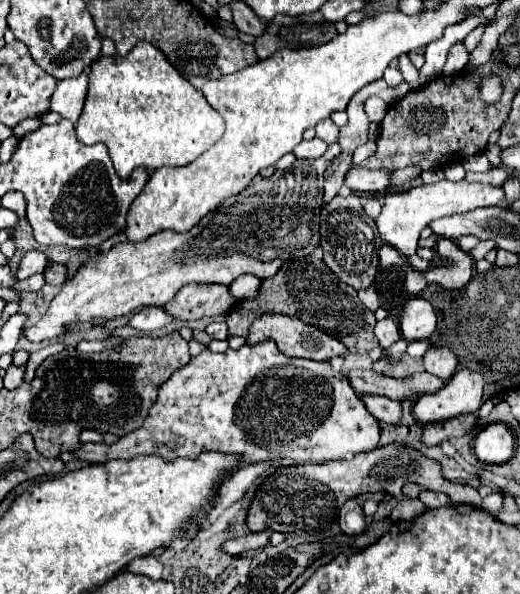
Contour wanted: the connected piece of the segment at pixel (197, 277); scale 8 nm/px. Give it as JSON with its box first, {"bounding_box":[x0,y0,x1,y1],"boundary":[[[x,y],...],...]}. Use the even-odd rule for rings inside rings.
{"bounding_box":[24,157,328,343],"boundary":[[[318,157],[318,159],[314,159],[314,161],[308,161],[308,159],[296,159],[294,167],[284,169],[284,171],[276,171],[272,177],[268,177],[268,179],[260,179],[260,181],[252,183],[250,187],[246,187],[246,189],[244,189],[242,193],[238,193],[236,197],[222,201],[214,211],[210,211],[210,213],[208,213],[198,225],[194,225],[194,227],[192,227],[190,231],[186,231],[186,233],[160,231],[160,233],[148,237],[148,239],[142,241],[142,243],[118,243],[118,245],[114,245],[110,251],[106,251],[106,253],[98,253],[98,255],[90,257],[90,259],[86,261],[86,265],[84,265],[84,267],[72,277],[72,281],[66,281],[66,283],[64,283],[62,291],[54,297],[54,301],[52,301],[48,313],[46,313],[36,325],[32,325],[32,327],[28,327],[28,329],[24,331],[24,333],[26,333],[26,339],[28,339],[28,341],[34,341],[34,343],[50,341],[50,339],[56,339],[56,337],[60,337],[60,335],[66,335],[66,333],[68,333],[68,325],[72,325],[72,323],[84,323],[84,321],[94,323],[94,319],[116,319],[116,317],[128,315],[128,313],[132,313],[132,311],[138,311],[140,307],[150,307],[150,305],[162,307],[162,305],[166,305],[166,303],[176,295],[176,291],[180,291],[180,289],[182,289],[184,285],[188,285],[188,283],[222,283],[222,285],[230,285],[236,277],[246,275],[246,273],[256,275],[256,277],[260,277],[260,279],[268,279],[268,277],[276,275],[276,271],[280,269],[280,265],[282,265],[284,261],[292,259],[294,255],[296,255],[296,257],[298,257],[298,255],[310,255],[312,249],[314,249],[314,247],[318,245],[318,241],[320,241],[322,181],[324,181],[324,171],[326,171],[326,161],[328,161],[326,157]]]}

